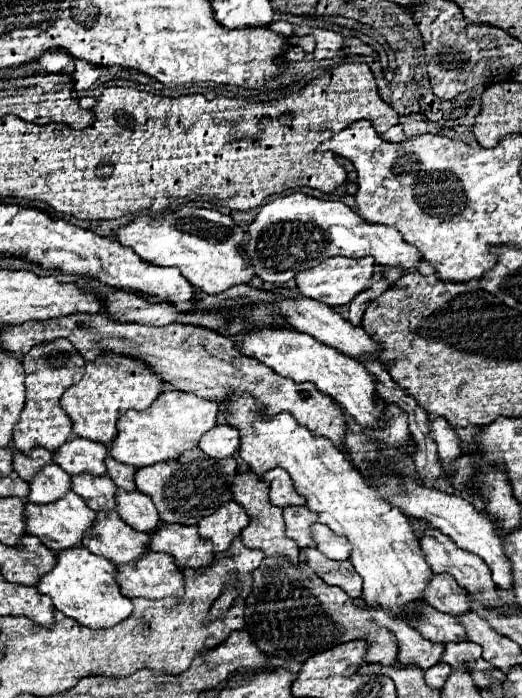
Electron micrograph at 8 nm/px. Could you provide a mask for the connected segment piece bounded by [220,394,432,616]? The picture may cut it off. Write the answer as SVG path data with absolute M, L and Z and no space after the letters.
M248 394L232 396L228 406L220 406L220 410L228 414L228 424L240 430L240 458L248 462L256 474L264 474L278 466L284 468L290 474L296 492L306 498L310 512L318 516L318 522L348 538L348 544L352 546L350 562L364 580L362 594L368 604L382 606L400 616L404 604L424 600L422 590L426 588L432 570L416 544L412 522L398 508L376 496L352 462L346 460L344 452L328 444L326 438L312 436L310 430L296 424L288 412L266 422L260 420L258 404Z

